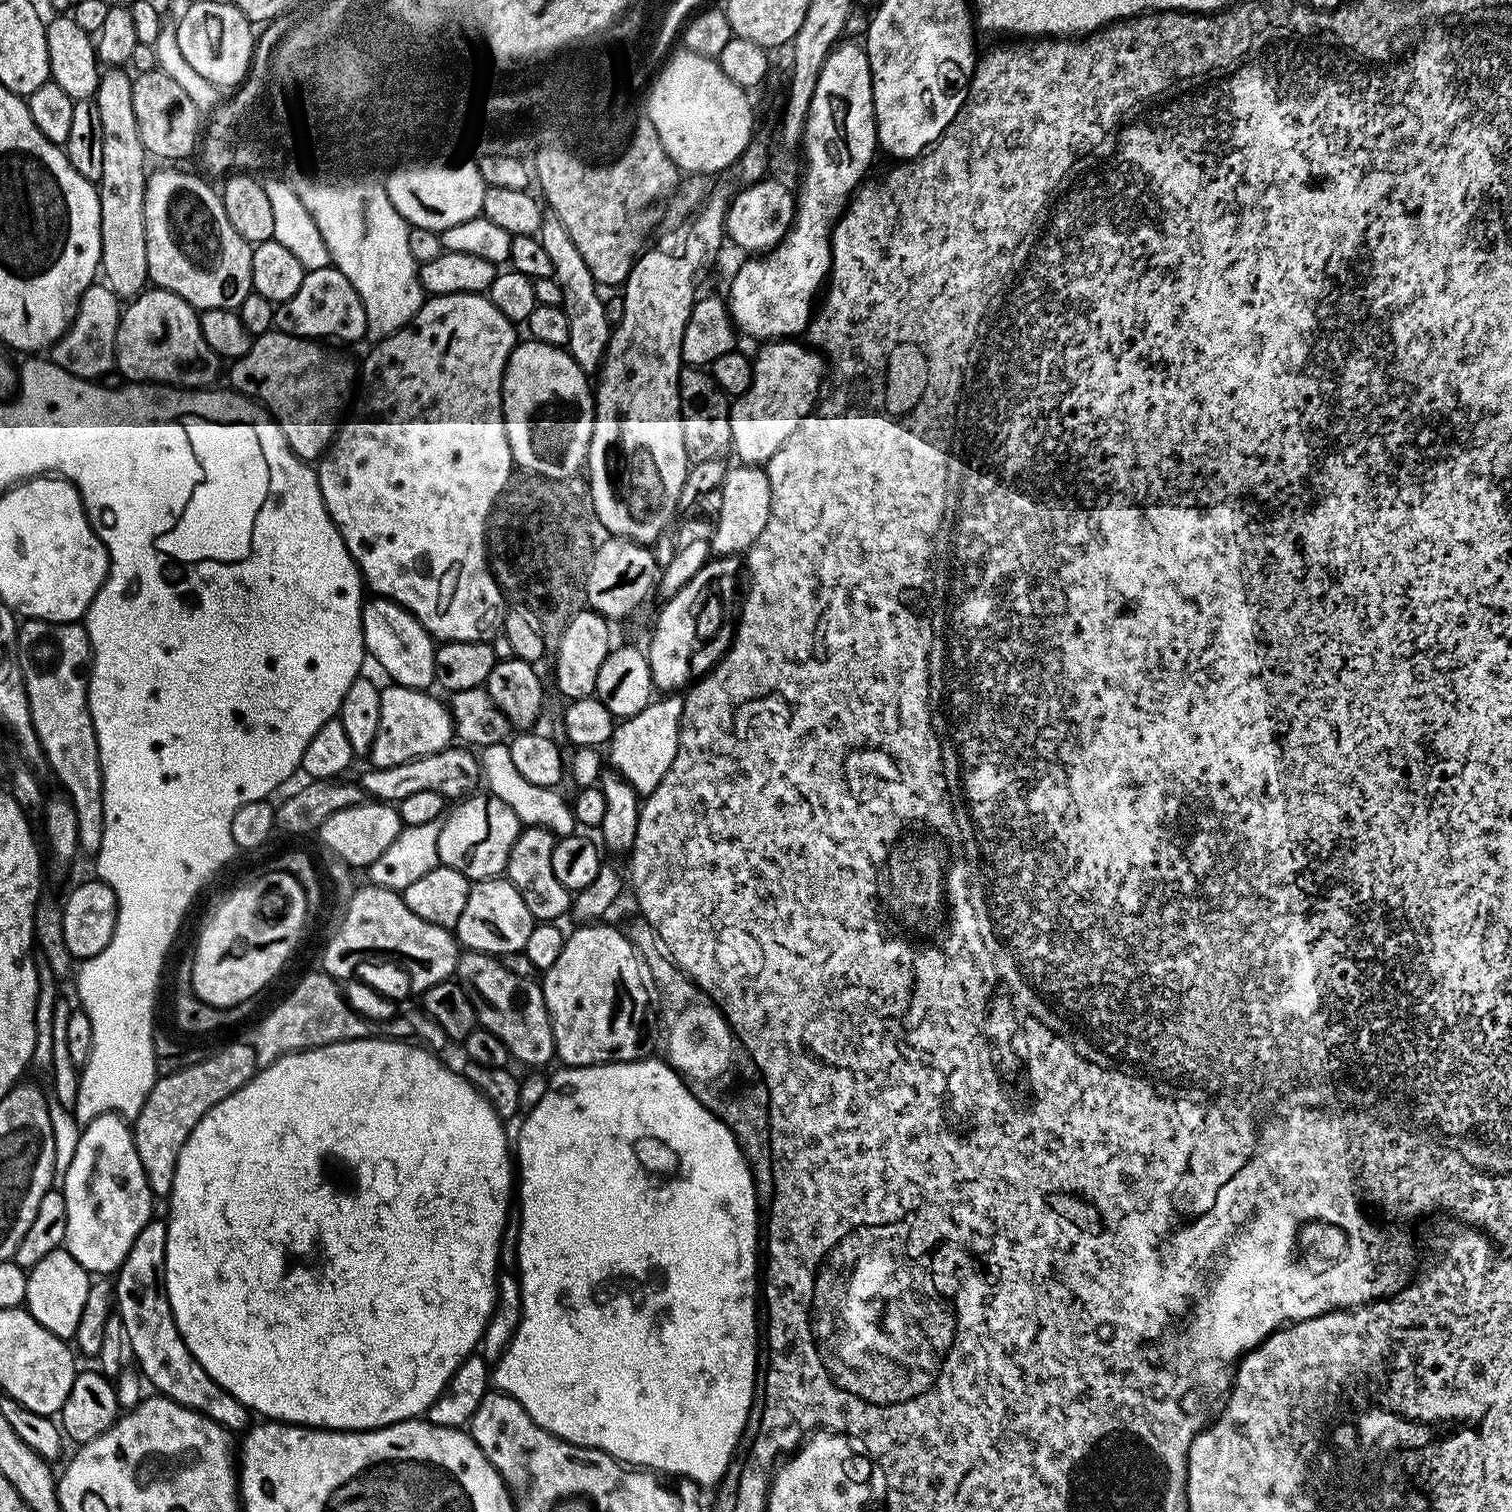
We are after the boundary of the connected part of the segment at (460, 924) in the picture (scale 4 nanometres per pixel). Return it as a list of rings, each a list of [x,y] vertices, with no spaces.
[[[507,878],[478,880],[469,887],[466,907],[458,918],[454,935],[465,949],[489,954],[523,952],[534,923],[521,894]]]

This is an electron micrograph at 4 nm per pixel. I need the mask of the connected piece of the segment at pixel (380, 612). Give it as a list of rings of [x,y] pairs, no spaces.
[[[374,596],[365,601],[363,640],[365,651],[371,659],[373,656],[377,660],[393,683],[420,691],[429,689],[435,683],[435,641],[416,618],[392,600]]]

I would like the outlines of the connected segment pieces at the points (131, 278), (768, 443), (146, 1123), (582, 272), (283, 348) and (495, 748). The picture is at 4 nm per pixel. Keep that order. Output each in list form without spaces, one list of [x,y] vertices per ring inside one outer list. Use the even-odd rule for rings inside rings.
[[[120,66],[105,67],[100,73],[94,97],[102,122],[102,178],[98,182],[102,234],[100,267],[103,283],[111,288],[115,296],[135,298],[145,291],[149,283],[144,221],[148,172],[144,168],[146,153],[138,134],[138,118],[134,118],[133,77],[124,71]]]
[[[792,338],[765,343],[761,347],[764,349],[754,356],[750,390],[731,401],[731,451],[736,452],[741,465],[767,465],[782,442],[786,442],[817,407],[816,395],[820,392],[820,379],[826,376],[826,364],[821,353],[796,343],[800,342]]]
[[[228,1044],[221,1052],[205,1055],[202,1062],[188,1069],[161,1076],[152,1085],[142,1110],[134,1118],[132,1138],[153,1197],[171,1197],[176,1159],[186,1138],[190,1138],[194,1126],[198,1126],[222,1098],[230,1098],[230,1094],[252,1080],[258,1071],[256,1054],[257,1049],[248,1044]]]
[[[550,210],[544,212],[544,221],[538,238],[542,242],[542,250],[546,250],[550,258],[552,276],[562,290],[564,299],[562,307],[570,322],[570,338],[566,351],[572,355],[574,362],[583,372],[599,373],[604,363],[604,353],[608,351],[608,339],[612,337],[613,329],[613,325],[609,324],[606,318],[605,297],[600,296],[601,289],[590,274],[590,266],[586,266],[582,254],[578,254],[570,234],[566,234],[566,226],[562,226],[562,222]]]
[[[273,330],[255,337],[250,350],[230,364],[231,387],[263,405],[282,430],[292,453],[305,462],[319,461],[328,451],[358,380],[357,365],[355,368],[332,348],[335,347]]]
[[[507,743],[491,744],[481,749],[478,763],[481,767],[481,777],[488,786],[487,791],[500,801],[506,802],[523,825],[542,826],[557,837],[571,836],[575,833],[578,825],[567,799],[564,800],[557,789],[535,786],[534,783],[528,782],[515,769]]]

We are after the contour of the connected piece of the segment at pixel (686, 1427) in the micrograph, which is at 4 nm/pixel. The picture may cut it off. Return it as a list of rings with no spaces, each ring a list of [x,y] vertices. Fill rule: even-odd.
[[[637,1058],[627,1062],[615,1064],[595,1064],[589,1068],[561,1067],[561,1072],[551,1073],[546,1094],[542,1094],[542,1102],[538,1102],[532,1108],[527,1109],[526,1115],[519,1121],[524,1136],[532,1144],[584,1144],[584,1152],[572,1152],[568,1160],[524,1160],[518,1164],[518,1200],[520,1196],[521,1236],[518,1238],[517,1256],[515,1267],[520,1268],[518,1279],[520,1282],[520,1293],[522,1294],[522,1322],[510,1342],[510,1346],[495,1361],[490,1372],[490,1380],[499,1391],[504,1392],[510,1398],[514,1398],[534,1418],[542,1430],[554,1434],[558,1439],[565,1440],[571,1444],[577,1444],[583,1448],[596,1448],[600,1452],[606,1452],[615,1460],[623,1462],[628,1466],[639,1466],[645,1470],[655,1470],[660,1474],[673,1472],[673,1477],[683,1478],[692,1481],[697,1486],[716,1486],[727,1470],[727,1464],[735,1453],[738,1440],[742,1436],[743,1427],[746,1426],[747,1415],[750,1414],[752,1400],[758,1393],[756,1387],[757,1355],[756,1334],[758,1334],[756,1308],[756,1296],[758,1300],[758,1272],[756,1276],[756,1235],[761,1235],[762,1224],[756,1221],[758,1205],[755,1196],[754,1178],[751,1176],[750,1166],[740,1149],[739,1142],[731,1130],[719,1119],[717,1113],[711,1112],[693,1094],[681,1076],[663,1059],[644,1060]]]

